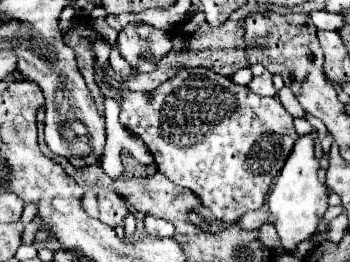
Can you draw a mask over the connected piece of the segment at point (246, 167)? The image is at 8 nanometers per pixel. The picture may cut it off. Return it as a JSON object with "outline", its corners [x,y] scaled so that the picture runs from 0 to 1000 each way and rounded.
{"outline":[[[511,260],[500,298],[466,313],[437,351],[431,382],[414,351],[351,344],[351,412],[340,450],[386,527],[409,534],[460,664],[546,725],[620,840],[649,855],[677,847],[700,809],[740,802],[757,779],[769,710],[803,656],[849,534],[837,443],[791,374],[734,366],[711,351],[706,328],[677,328],[649,290],[614,282],[591,260]]]}

